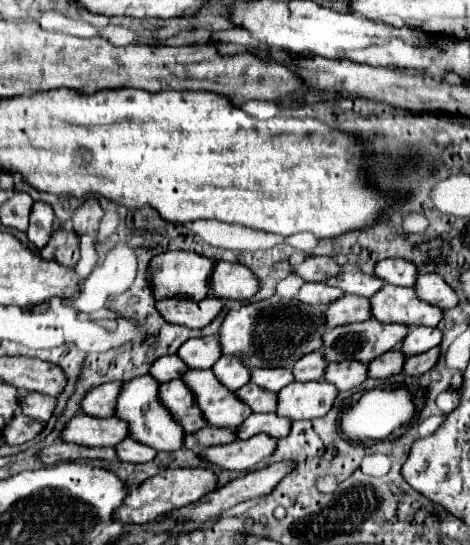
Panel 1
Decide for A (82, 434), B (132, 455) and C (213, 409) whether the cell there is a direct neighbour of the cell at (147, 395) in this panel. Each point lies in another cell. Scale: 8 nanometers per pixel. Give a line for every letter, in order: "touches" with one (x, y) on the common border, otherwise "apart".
A: touches (124, 422)
B: touches (143, 444)
C: apart

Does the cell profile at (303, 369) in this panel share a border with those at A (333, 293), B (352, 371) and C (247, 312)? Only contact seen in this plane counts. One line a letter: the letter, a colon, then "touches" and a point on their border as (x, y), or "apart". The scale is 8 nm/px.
A: apart
B: touches (324, 370)
C: touches (305, 354)

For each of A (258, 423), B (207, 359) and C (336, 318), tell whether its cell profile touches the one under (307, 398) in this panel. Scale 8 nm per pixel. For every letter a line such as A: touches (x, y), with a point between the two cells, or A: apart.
A: touches (283, 416)
B: apart
C: apart

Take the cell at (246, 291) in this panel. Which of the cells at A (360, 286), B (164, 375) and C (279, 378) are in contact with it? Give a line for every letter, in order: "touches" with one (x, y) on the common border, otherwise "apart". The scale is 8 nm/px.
A: apart
B: apart
C: apart

